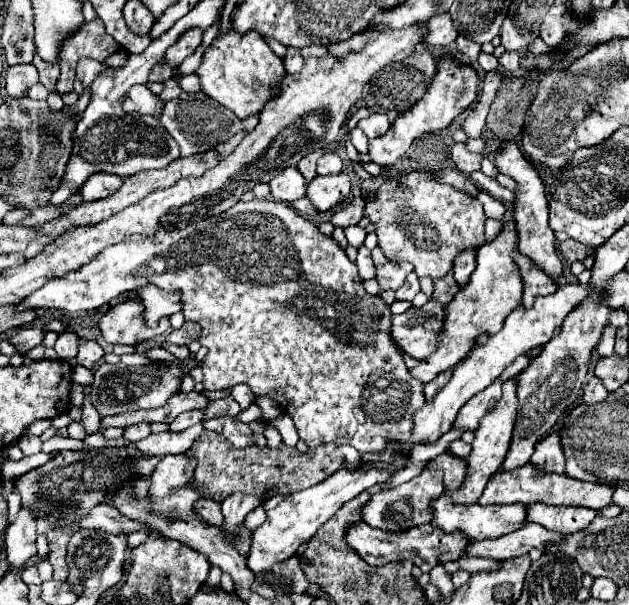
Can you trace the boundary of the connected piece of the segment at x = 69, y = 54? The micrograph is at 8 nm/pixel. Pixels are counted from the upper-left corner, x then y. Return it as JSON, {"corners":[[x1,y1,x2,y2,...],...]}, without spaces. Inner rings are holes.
{"corners":[[101,19,85,23,73,37,69,37,63,43,63,51,61,51,61,57,59,57,61,77,57,79,59,95,73,91,75,65,81,57,105,61,115,51,119,51,119,43,105,33,105,25,103,25]]}

